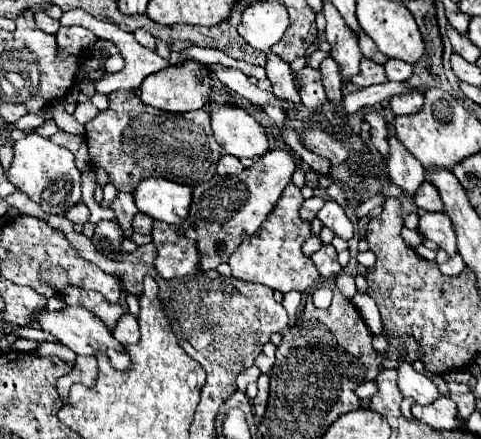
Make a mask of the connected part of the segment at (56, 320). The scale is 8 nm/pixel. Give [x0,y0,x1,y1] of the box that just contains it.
[32,307,132,371]

